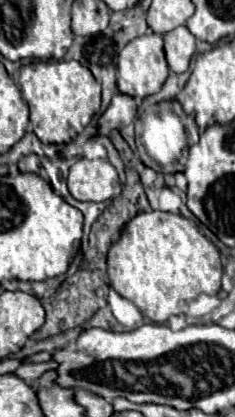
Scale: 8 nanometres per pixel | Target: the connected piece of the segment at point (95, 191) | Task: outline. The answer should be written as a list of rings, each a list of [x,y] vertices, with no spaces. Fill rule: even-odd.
[[[91,142],[87,155],[82,156],[68,174],[68,190],[82,202],[106,202],[118,194],[118,174],[107,158],[105,148]]]

